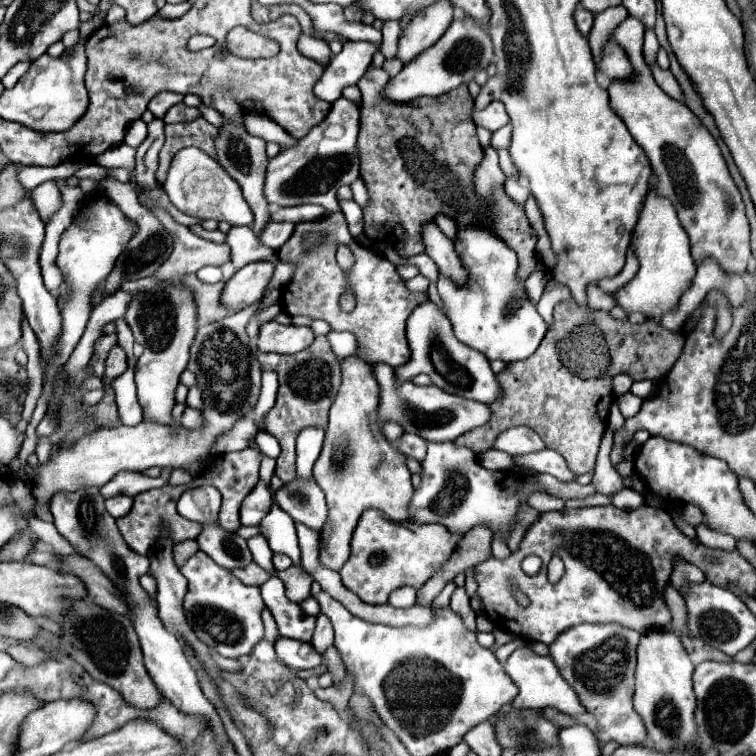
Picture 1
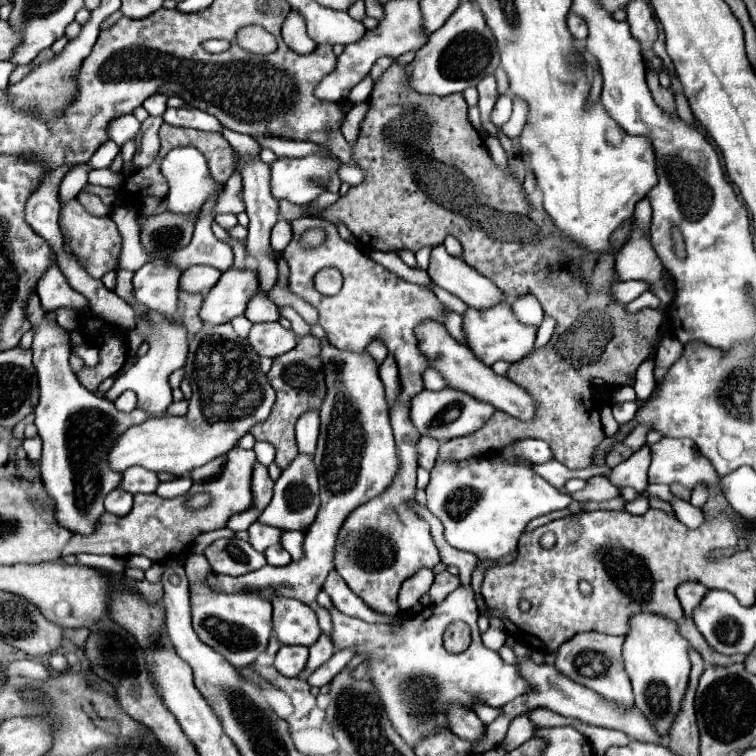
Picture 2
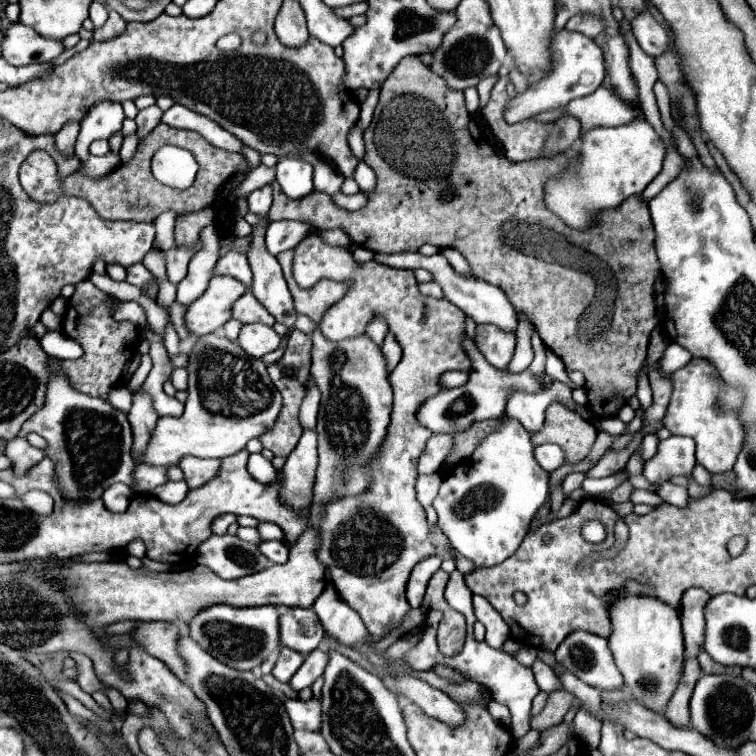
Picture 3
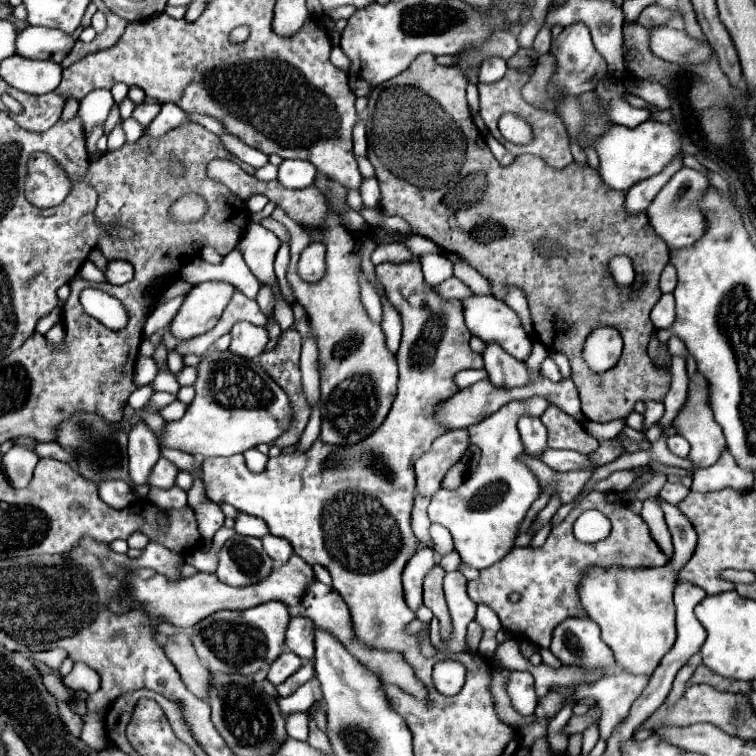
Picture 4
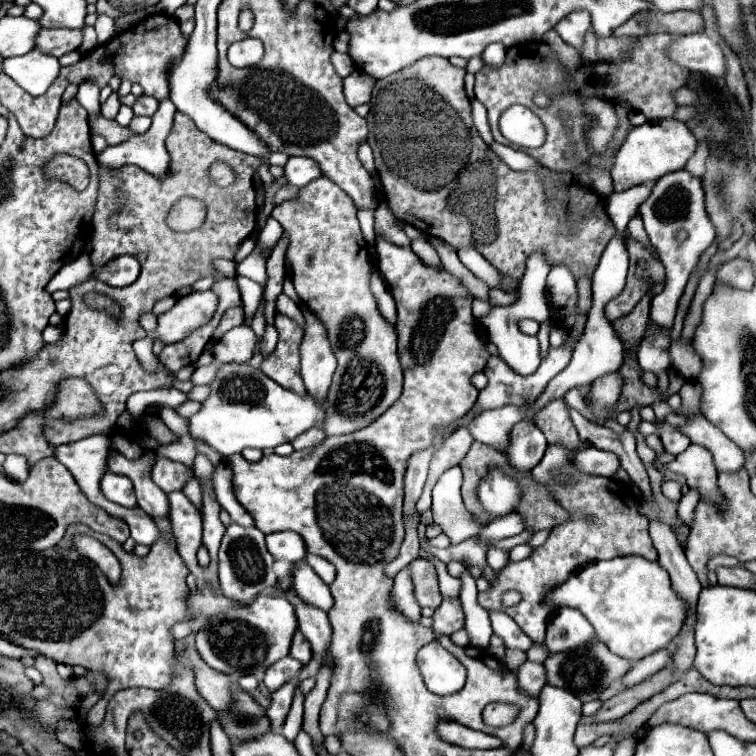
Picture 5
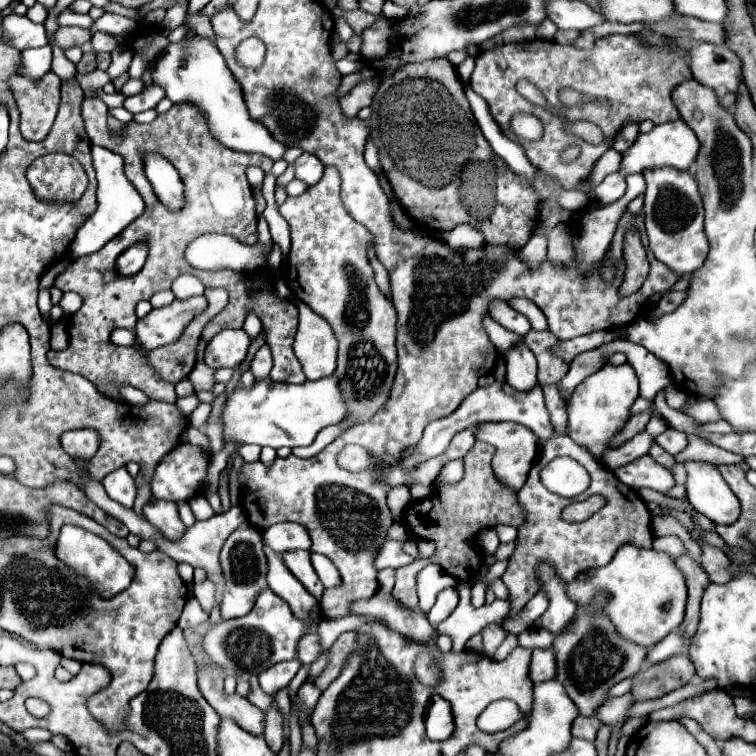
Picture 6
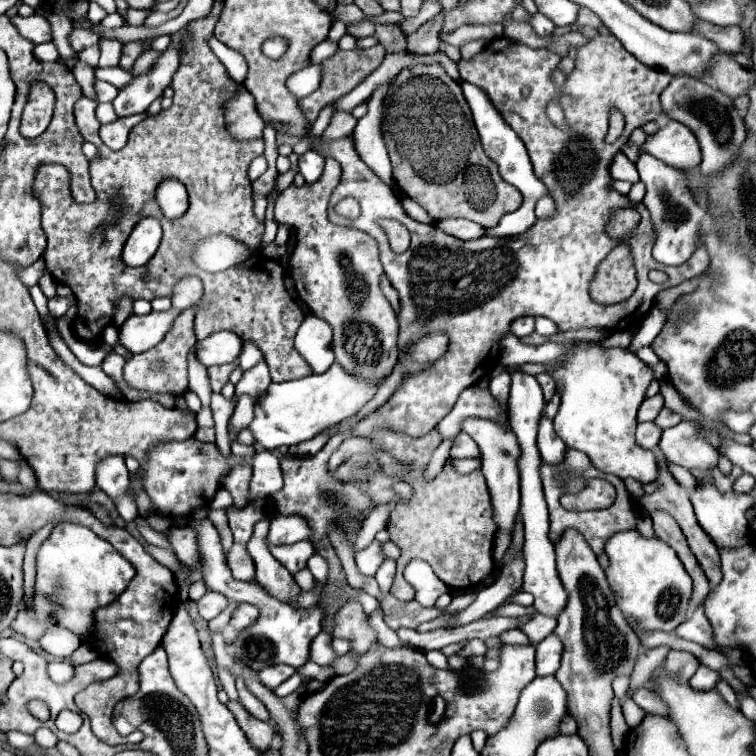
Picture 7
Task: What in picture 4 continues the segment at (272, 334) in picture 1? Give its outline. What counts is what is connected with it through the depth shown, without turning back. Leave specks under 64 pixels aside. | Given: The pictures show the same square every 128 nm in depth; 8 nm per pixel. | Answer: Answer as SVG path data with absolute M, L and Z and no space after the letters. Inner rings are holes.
M236 322L230 330L230 336L232 336L232 342L228 350L244 358L254 358L262 354L268 344L266 330L248 322Z

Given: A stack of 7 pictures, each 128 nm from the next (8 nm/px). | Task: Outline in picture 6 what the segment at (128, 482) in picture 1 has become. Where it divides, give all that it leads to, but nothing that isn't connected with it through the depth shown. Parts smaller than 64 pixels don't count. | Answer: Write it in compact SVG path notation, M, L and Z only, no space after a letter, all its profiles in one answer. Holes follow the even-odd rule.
M182 442L158 464L152 478L152 496L180 502L204 494L208 464L210 454L206 450Z

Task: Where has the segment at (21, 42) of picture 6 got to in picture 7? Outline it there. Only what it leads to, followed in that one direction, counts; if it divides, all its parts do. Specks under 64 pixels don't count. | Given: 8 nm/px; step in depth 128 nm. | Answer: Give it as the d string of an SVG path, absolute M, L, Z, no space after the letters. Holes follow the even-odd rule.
M40 14L22 18L22 16L12 16L12 22L16 22L16 28L20 30L20 34L24 38L28 38L34 44L42 44L42 42L52 42L52 26L48 24L48 20Z

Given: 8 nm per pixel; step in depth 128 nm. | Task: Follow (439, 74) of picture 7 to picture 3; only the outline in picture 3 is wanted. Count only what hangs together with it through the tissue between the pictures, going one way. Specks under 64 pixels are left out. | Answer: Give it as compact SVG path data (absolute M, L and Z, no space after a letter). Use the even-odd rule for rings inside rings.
M406 56L404 60L400 60L400 64L396 66L396 72L392 72L392 76L388 76L388 80L382 84L380 90L380 102L374 110L374 118L370 128L364 132L364 144L366 144L366 156L364 162L374 170L378 182L374 192L368 194L368 204L358 210L358 212L348 212L344 208L338 208L336 204L326 204L326 194L324 192L310 192L304 198L292 200L288 196L284 196L284 192L280 190L278 182L272 182L272 192L274 192L274 204L270 208L270 220L300 220L300 222L308 222L312 226L316 226L318 230L330 230L330 228L342 228L356 244L372 250L372 252L414 252L418 250L422 244L432 244L438 248L456 248L470 264L472 274L488 284L494 284L498 288L504 290L504 294L508 296L508 300L512 302L512 306L518 312L524 312L530 322L536 326L542 342L558 356L562 358L566 370L580 370L586 376L586 396L588 396L588 404L590 410L596 416L604 416L606 414L606 406L610 404L608 400L612 400L612 416L616 416L620 412L620 408L636 394L638 388L638 374L644 366L646 360L646 348L648 348L648 340L650 340L650 332L656 328L658 324L658 316L656 316L656 300L654 300L654 282L656 282L656 272L660 276L660 264L656 262L656 244L652 248L652 220L650 220L650 210L648 204L642 200L642 196L638 196L638 204L636 204L636 196L626 198L618 208L610 208L604 210L596 216L594 226L586 228L586 230L574 230L570 226L566 226L554 212L550 212L544 204L544 186L550 178L560 176L566 168L566 164L576 158L576 150L568 148L566 152L562 152L558 158L532 158L532 160L524 160L524 162L510 162L506 156L500 156L494 152L494 148L488 144L488 140L482 136L476 120L468 114L466 104L464 104L464 92L462 90L452 90L446 80L442 80L440 76L436 76L422 60L420 56ZM600 286L600 306L592 306L592 300L596 296L596 290Z

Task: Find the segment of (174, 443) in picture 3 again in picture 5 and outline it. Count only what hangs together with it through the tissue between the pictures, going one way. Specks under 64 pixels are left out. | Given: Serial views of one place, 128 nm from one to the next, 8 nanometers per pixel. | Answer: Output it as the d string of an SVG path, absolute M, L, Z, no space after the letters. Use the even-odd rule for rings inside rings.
M250 364L220 366L210 388L210 398L202 402L200 412L190 418L190 434L208 442L224 458L240 454L246 446L264 450L294 442L300 434L314 426L322 426L326 420L326 408L316 398L310 394L300 396L288 388L282 388Z

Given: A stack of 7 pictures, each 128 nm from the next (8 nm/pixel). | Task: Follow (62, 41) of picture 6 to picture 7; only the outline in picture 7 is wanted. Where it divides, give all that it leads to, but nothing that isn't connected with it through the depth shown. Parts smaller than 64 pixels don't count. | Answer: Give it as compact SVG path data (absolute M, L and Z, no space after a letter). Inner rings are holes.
M72 30L70 34L70 44L74 48L74 52L82 52L84 48L96 44L100 38L92 32L92 30Z

